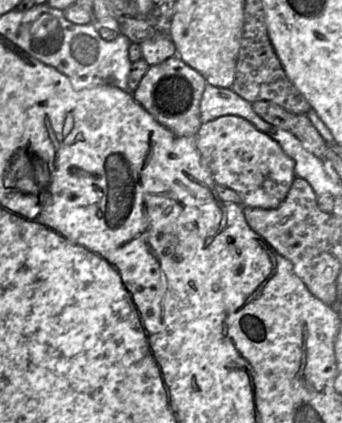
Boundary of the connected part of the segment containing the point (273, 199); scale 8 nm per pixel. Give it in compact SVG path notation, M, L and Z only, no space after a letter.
M234 115L222 116L215 120L202 124L199 131L197 132L197 135L195 136L195 139L196 139L196 147L200 153L202 164L205 166L206 170L212 176L215 185L221 184L236 191L241 197L242 207L274 209L277 208L285 200L291 188L291 185L296 177L294 171L295 162L292 158L290 158L288 155L285 154L281 146L275 140L273 140L267 134L258 130L252 123L239 116Z

